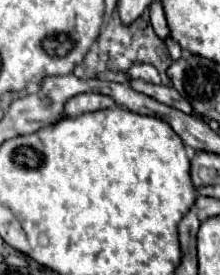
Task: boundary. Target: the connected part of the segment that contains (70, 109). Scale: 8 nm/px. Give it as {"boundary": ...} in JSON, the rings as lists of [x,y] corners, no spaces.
{"boundary":[[[81,93],[75,95],[67,101],[65,107],[65,115],[75,117],[87,111],[97,111],[97,109],[109,109],[109,107],[117,107],[117,103],[109,97],[109,95],[101,95],[101,93]]]}

